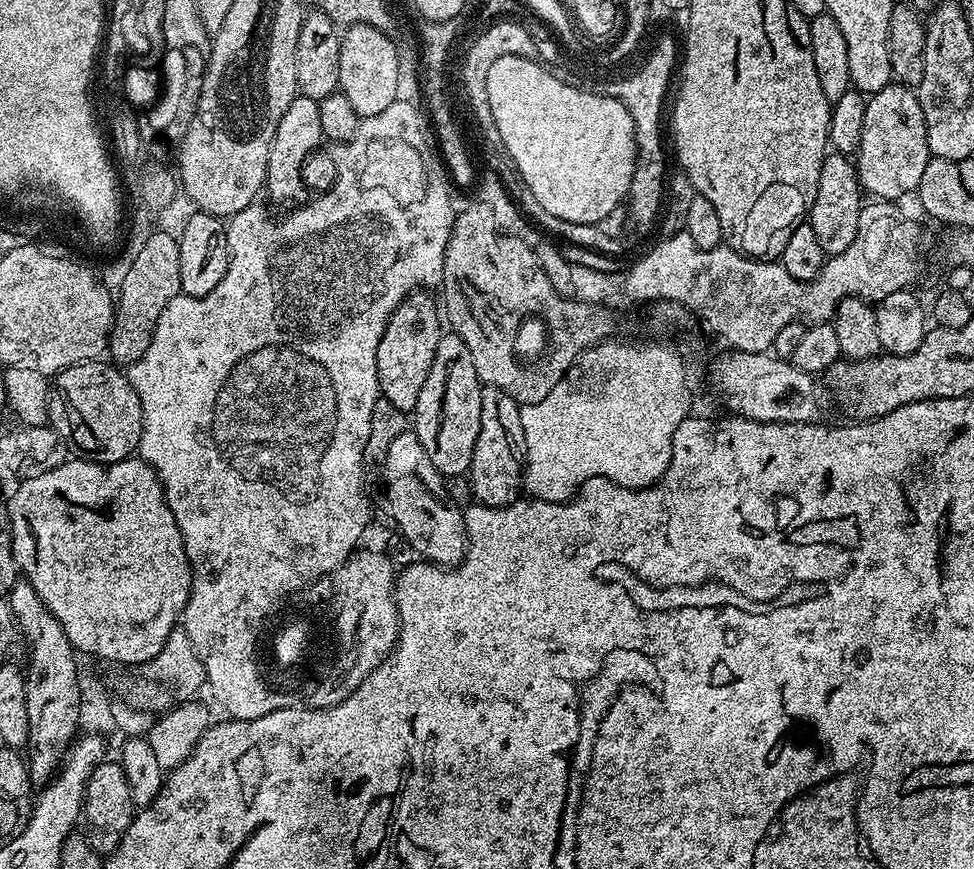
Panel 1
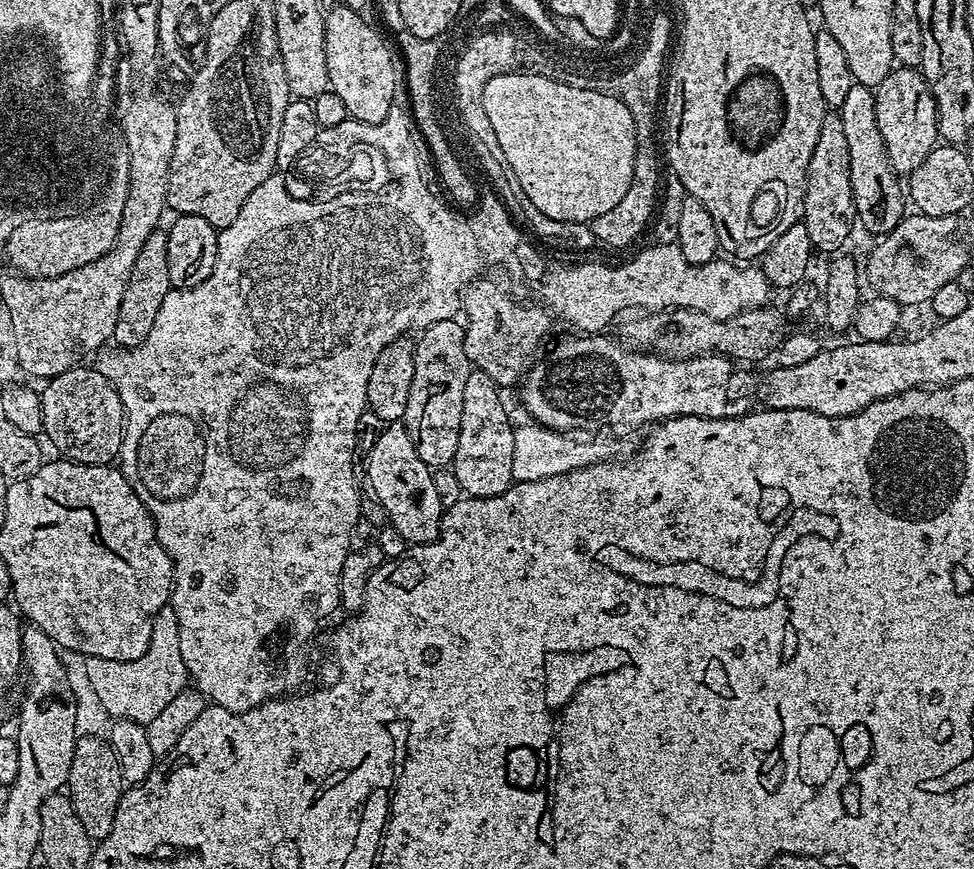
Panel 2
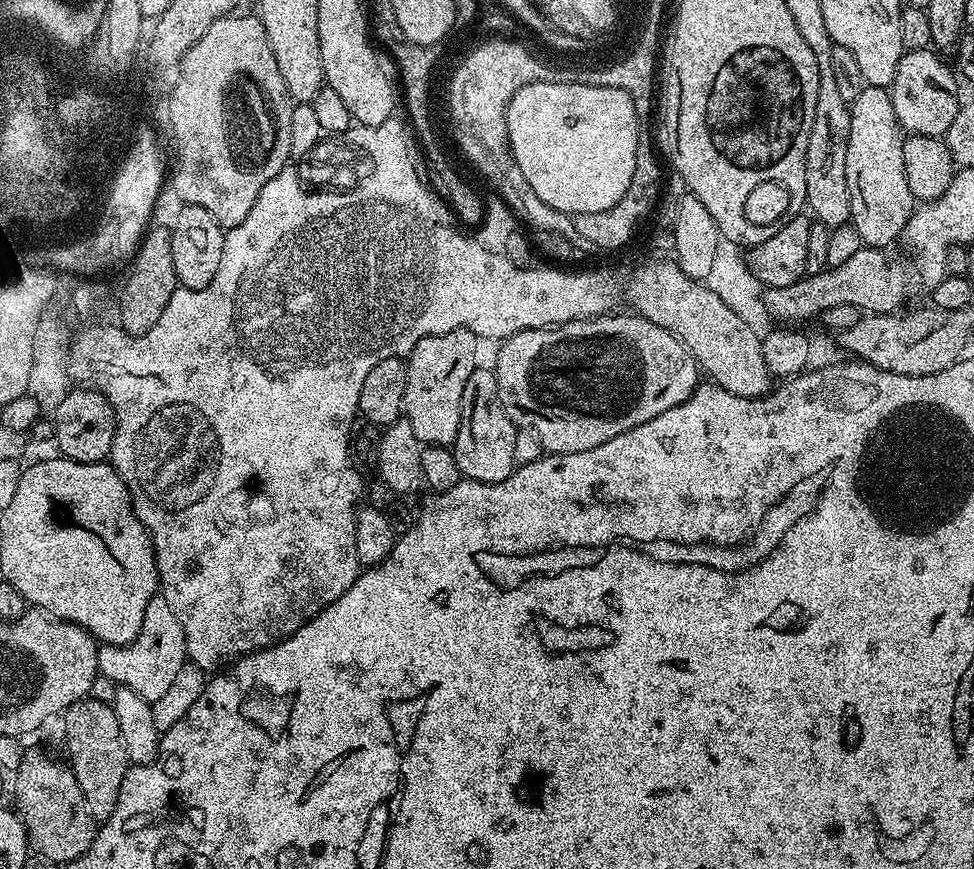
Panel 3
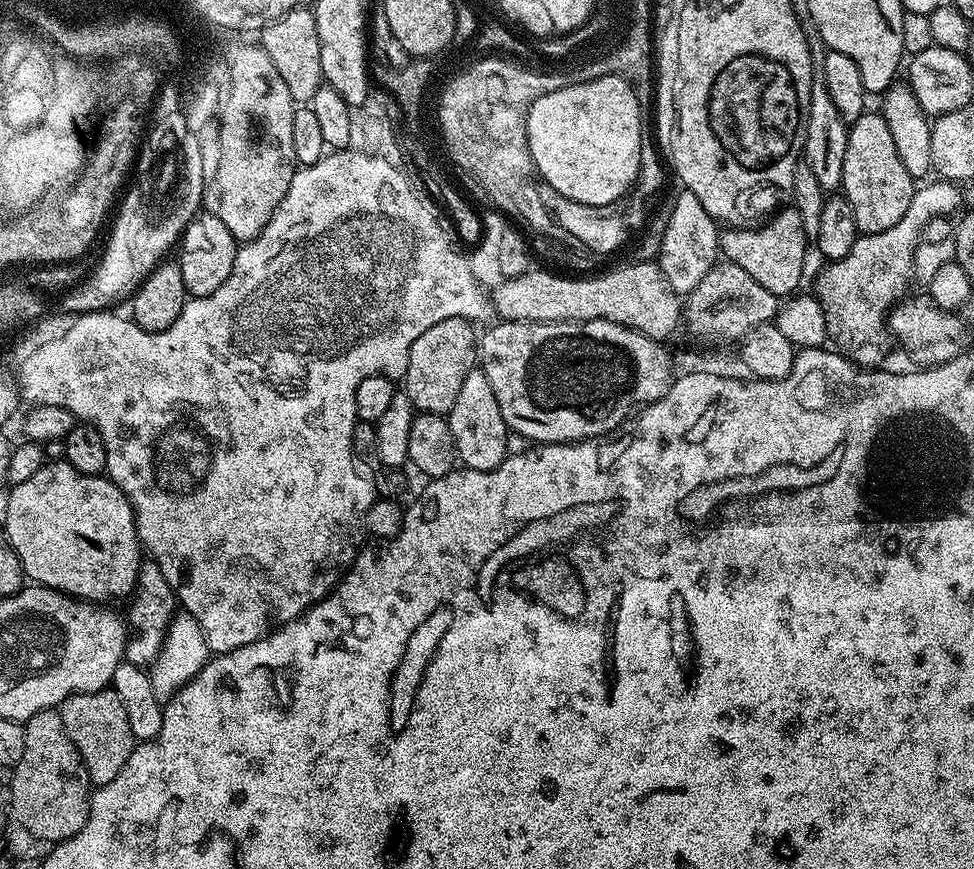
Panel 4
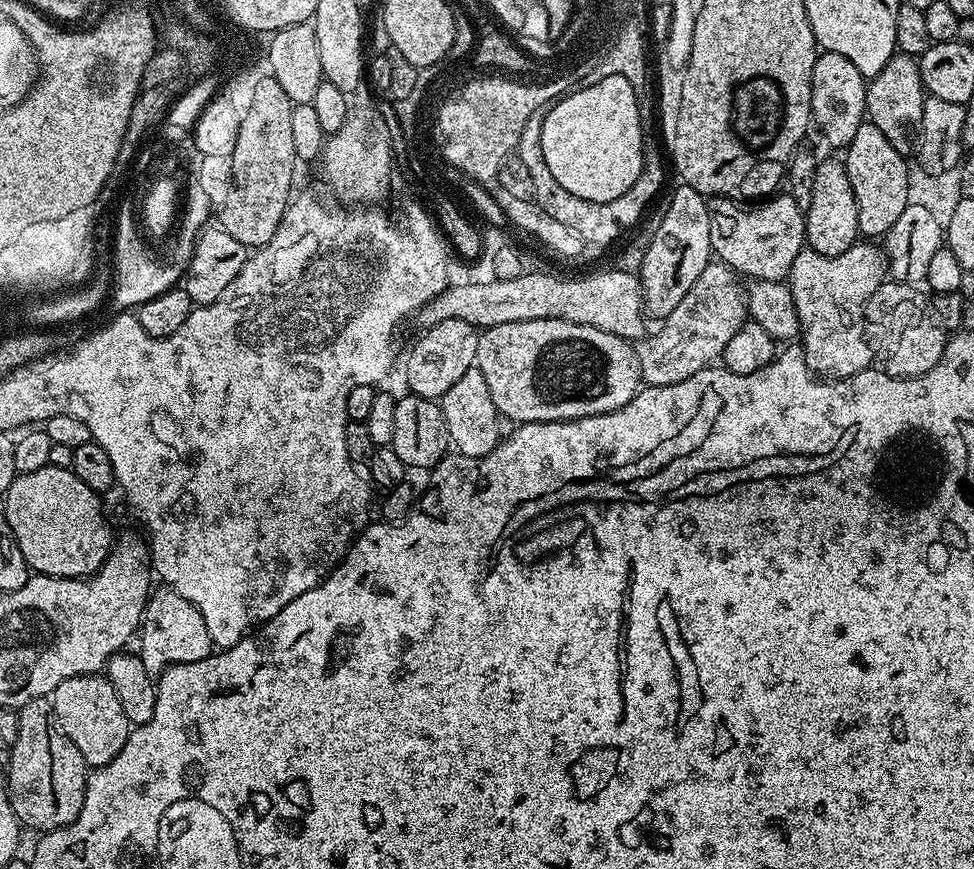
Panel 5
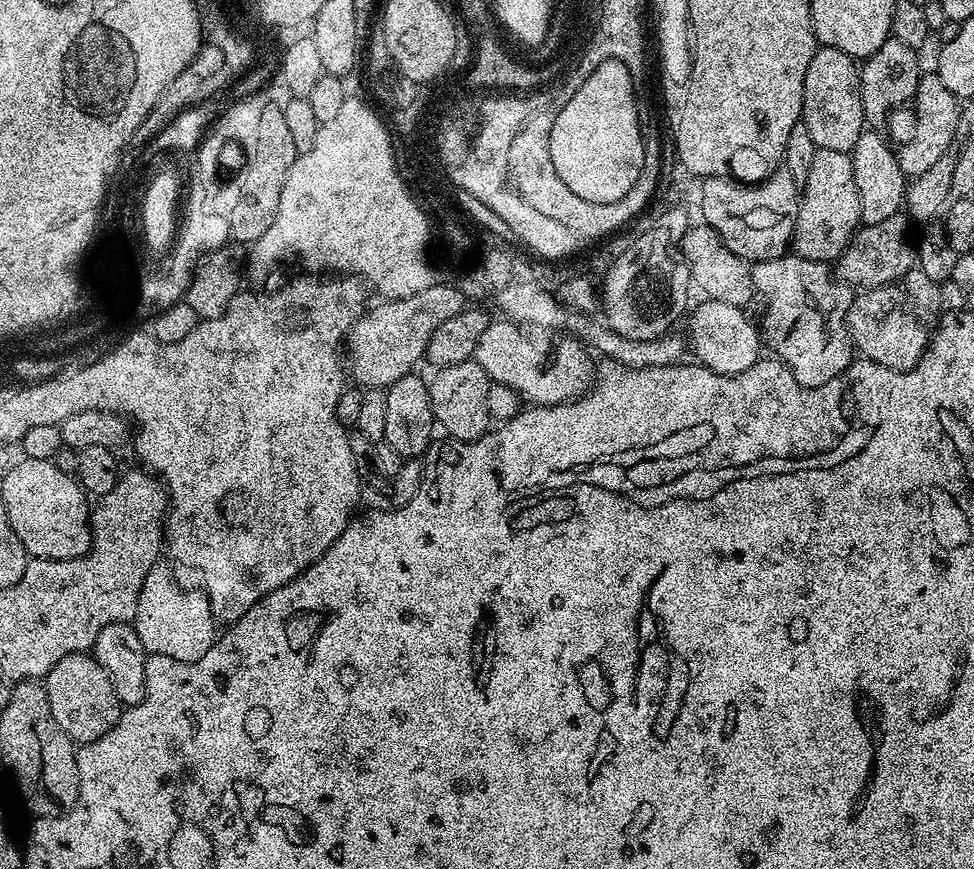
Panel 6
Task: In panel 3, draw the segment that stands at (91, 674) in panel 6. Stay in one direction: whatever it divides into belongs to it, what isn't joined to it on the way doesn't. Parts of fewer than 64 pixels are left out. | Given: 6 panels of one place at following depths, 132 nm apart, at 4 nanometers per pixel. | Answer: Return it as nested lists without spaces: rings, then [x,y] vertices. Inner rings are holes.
[[[92,699],[74,702],[63,713],[64,744],[68,747],[67,759],[74,778],[78,778],[78,786],[82,786],[86,810],[90,810],[93,820],[103,822],[114,814],[114,806],[118,806],[118,790],[122,790],[122,778],[126,778],[130,765],[111,703],[104,701],[103,704],[100,700]]]

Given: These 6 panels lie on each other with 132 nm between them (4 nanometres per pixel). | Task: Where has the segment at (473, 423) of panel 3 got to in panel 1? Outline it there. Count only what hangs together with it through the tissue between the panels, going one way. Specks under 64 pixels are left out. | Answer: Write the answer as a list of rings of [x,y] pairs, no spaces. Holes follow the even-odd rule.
[[[497,388],[483,389],[478,442],[474,442],[470,479],[473,497],[485,508],[501,508],[517,499],[524,475],[524,435],[520,410],[521,405],[516,404],[510,394]]]

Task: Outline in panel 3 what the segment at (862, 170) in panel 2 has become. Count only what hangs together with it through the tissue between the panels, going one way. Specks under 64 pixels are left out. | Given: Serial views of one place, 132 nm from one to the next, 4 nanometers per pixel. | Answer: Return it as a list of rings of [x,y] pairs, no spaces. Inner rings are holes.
[[[865,86],[850,102],[850,142],[846,146],[846,190],[850,190],[850,222],[858,230],[861,245],[887,249],[904,235],[914,201],[906,182],[902,150],[906,136],[894,114],[888,88]]]

